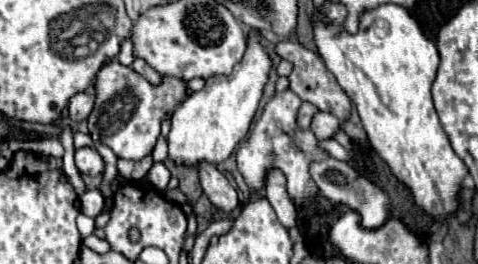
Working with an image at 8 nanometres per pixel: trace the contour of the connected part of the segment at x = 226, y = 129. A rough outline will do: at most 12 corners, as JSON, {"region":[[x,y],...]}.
{"region":[[247,37],[233,73],[175,109],[169,159],[217,165],[249,133],[273,61]]}

